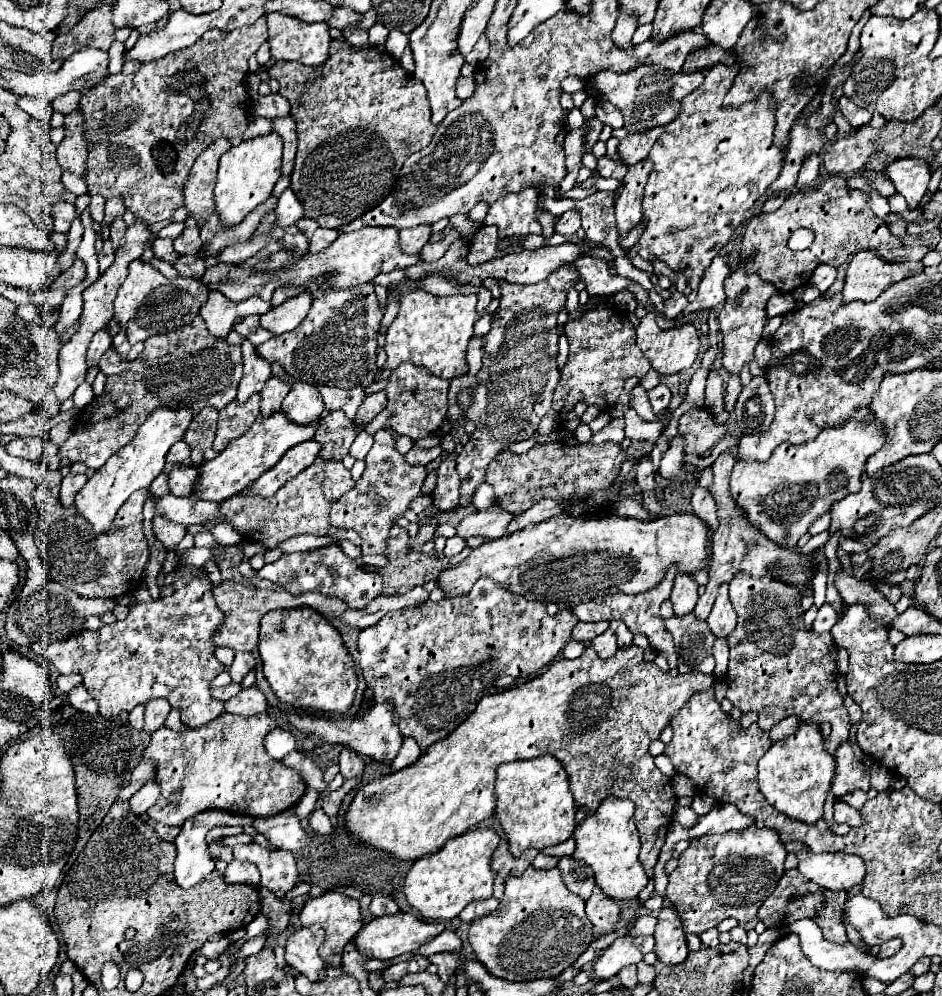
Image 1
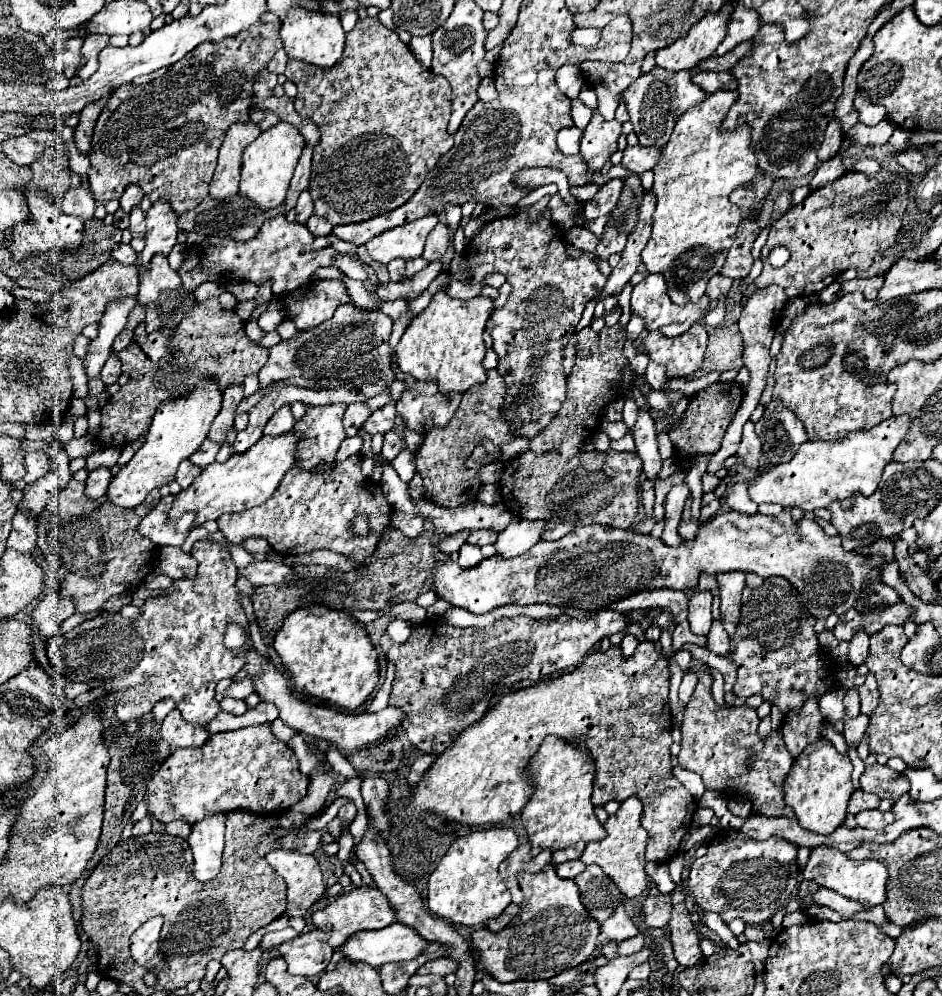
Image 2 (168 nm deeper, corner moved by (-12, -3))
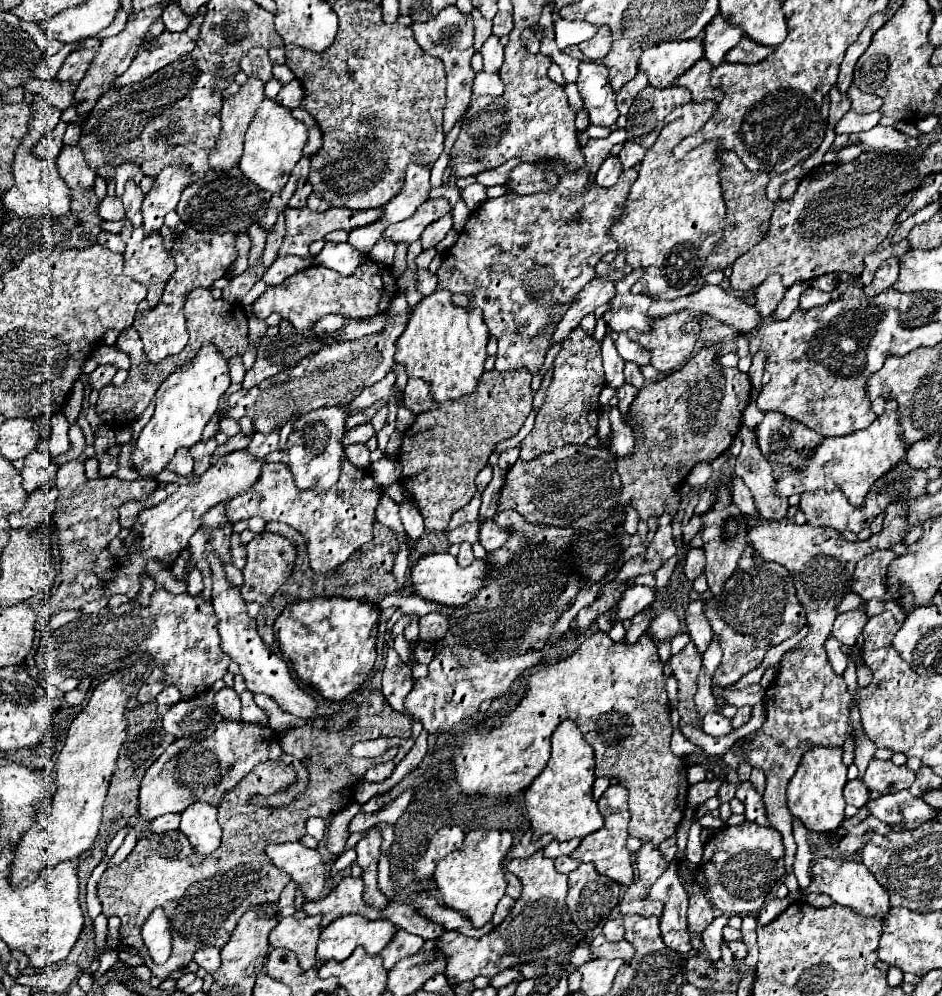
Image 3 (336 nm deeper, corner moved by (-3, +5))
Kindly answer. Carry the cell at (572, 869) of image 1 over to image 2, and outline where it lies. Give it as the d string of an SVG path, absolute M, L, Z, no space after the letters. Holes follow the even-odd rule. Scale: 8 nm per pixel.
M588 866L574 882L580 888L580 898L590 916L602 926L614 910L622 904L624 896L618 890L618 886L602 872L600 866Z

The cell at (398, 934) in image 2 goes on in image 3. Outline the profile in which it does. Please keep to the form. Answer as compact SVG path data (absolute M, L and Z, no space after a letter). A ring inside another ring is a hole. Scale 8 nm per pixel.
M341 916L323 928L317 944L317 960L345 960L357 946L377 956L397 934L397 926L389 920L367 920L363 916Z

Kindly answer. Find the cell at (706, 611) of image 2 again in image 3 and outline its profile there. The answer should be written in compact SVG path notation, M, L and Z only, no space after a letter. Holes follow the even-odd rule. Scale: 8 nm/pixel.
M691 600L685 612L685 624L689 630L691 640L695 642L697 650L703 652L709 644L709 638L713 638L713 630L709 620L703 614L703 600Z

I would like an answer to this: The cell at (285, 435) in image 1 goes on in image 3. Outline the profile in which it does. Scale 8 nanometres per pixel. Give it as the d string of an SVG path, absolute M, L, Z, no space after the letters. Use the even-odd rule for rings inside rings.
M247 448L245 450L235 450L233 454L221 456L217 460L217 464L209 466L209 470L203 476L197 476L193 484L179 486L177 492L173 492L167 500L163 500L161 504L157 504L149 510L143 510L139 514L139 520L133 526L129 538L125 540L125 548L129 552L131 566L119 568L113 578L105 580L105 584L109 586L109 592L111 594L127 594L129 598L135 598L137 592L139 592L139 576L145 574L145 560L147 558L159 558L161 562L171 564L177 558L177 554L183 548L187 548L189 538L195 534L197 526L201 524L201 516L209 508L213 508L221 502L227 502L231 498L243 494L245 490L249 490L259 480L259 474L261 474L263 466L265 466L265 460L253 456ZM135 536L141 536L141 548L137 548L133 552L129 548L129 544L133 542Z

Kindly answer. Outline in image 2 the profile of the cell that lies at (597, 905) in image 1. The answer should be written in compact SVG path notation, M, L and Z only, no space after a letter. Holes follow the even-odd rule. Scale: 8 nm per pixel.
M618 906L618 910L614 912L614 916L610 916L604 922L604 926L602 926L602 936L606 940L614 940L614 942L628 940L628 938L632 938L636 934L638 934L638 928L632 922L632 918L626 914L624 906Z

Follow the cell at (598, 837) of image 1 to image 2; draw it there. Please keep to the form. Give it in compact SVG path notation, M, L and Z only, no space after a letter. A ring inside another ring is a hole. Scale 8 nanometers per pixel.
M638 798L624 800L620 810L612 814L604 824L608 836L604 840L590 842L580 858L584 864L598 864L628 898L636 898L648 888L648 876L644 872L644 866L646 866L644 848L646 848L648 834L640 826L640 816L642 816L642 802Z

